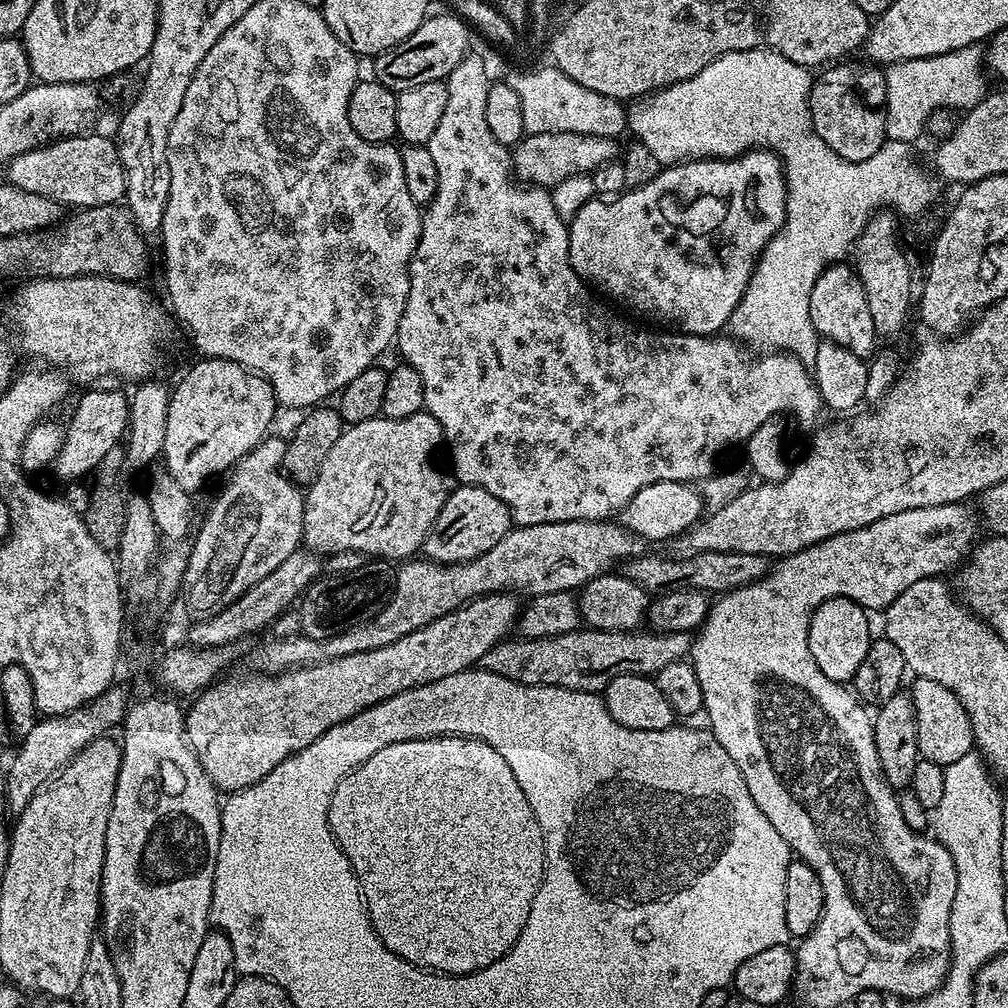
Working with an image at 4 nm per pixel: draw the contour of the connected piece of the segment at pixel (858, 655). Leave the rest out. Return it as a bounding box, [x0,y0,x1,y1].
[810,596,873,684]

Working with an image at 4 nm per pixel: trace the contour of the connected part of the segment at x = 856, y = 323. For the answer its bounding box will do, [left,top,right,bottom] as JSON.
[810,262,878,358]

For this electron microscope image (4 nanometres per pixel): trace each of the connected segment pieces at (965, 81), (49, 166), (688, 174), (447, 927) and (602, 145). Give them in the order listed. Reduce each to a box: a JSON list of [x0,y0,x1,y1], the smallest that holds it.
[[884,44,990,145],[7,134,126,210],[568,150,788,336],[328,736,544,976],[513,133,618,188]]

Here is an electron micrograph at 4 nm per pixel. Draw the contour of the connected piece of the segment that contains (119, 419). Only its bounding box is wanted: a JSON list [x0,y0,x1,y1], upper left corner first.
[51,386,129,480]

